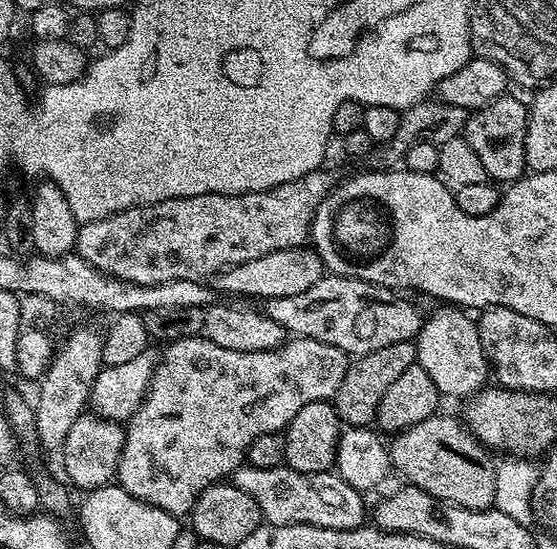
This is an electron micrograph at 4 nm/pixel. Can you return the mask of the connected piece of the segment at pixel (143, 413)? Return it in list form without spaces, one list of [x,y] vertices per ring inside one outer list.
[[[204,335],[182,336],[174,338],[165,348],[165,353],[161,356],[161,361],[156,361],[151,375],[147,380],[145,395],[141,404],[134,410],[124,425],[125,441],[123,442],[121,456],[117,459],[115,475],[116,483],[134,500],[151,508],[158,508],[164,512],[170,512],[175,517],[181,518],[192,513],[195,502],[213,484],[220,484],[226,478],[232,477],[238,468],[246,463],[249,455],[251,442],[263,434],[272,432],[284,433],[288,429],[291,418],[316,400],[329,400],[339,390],[339,382],[347,374],[351,360],[345,355],[343,350],[339,350],[330,344],[324,344],[318,340],[307,340],[304,338],[293,338],[281,345],[280,348],[274,348],[271,352],[240,352],[239,350],[227,350],[223,346],[215,346],[215,342],[205,339]]]

